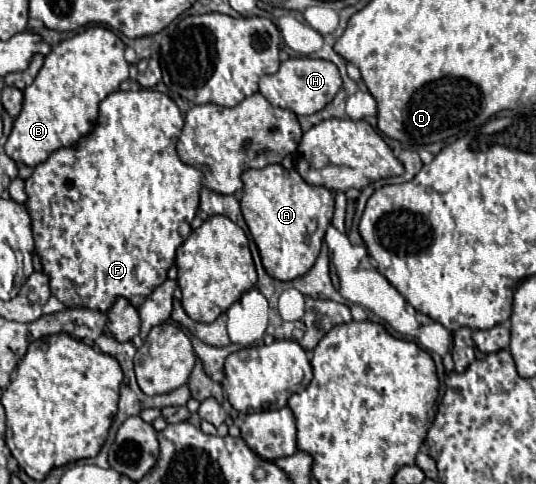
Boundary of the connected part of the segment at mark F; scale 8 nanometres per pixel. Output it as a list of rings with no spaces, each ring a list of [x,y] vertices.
[[[148,88],[128,90],[128,92],[120,92],[120,90],[112,92],[100,102],[100,116],[98,116],[96,128],[88,136],[84,136],[76,148],[62,148],[62,150],[54,152],[46,162],[38,164],[32,172],[32,176],[26,180],[26,194],[28,194],[26,210],[32,218],[36,252],[42,258],[42,270],[50,276],[52,296],[56,296],[68,308],[84,306],[84,308],[98,308],[100,312],[106,312],[112,304],[112,298],[116,298],[116,296],[128,298],[130,304],[138,308],[154,292],[154,288],[158,288],[168,278],[166,274],[168,274],[170,266],[174,266],[176,248],[192,232],[190,224],[196,216],[198,192],[202,188],[202,172],[184,164],[176,152],[176,142],[178,142],[178,136],[182,134],[182,128],[184,128],[184,116],[180,114],[178,106],[174,104],[174,100],[170,96],[156,92],[156,90],[148,90]]]

